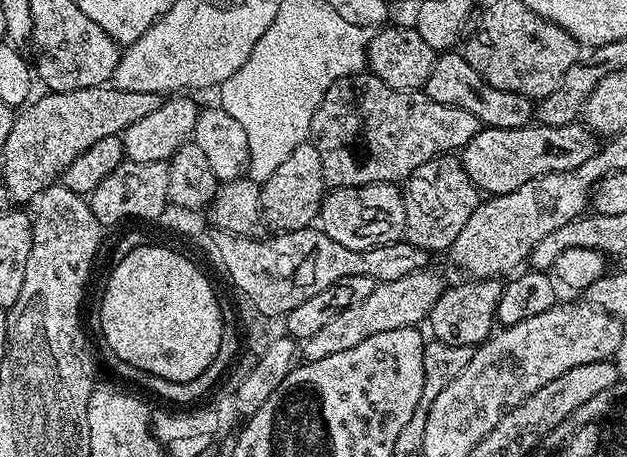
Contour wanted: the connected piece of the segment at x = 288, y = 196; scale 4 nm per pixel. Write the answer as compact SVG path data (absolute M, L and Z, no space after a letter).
M304 143L297 146L293 155L289 155L289 159L285 159L285 163L281 163L281 167L277 167L277 171L273 171L273 175L269 175L269 179L265 179L259 185L263 220L268 226L272 225L272 230L280 233L314 226L319 216L319 208L323 205L324 196L323 164L321 163L321 155L313 143Z

